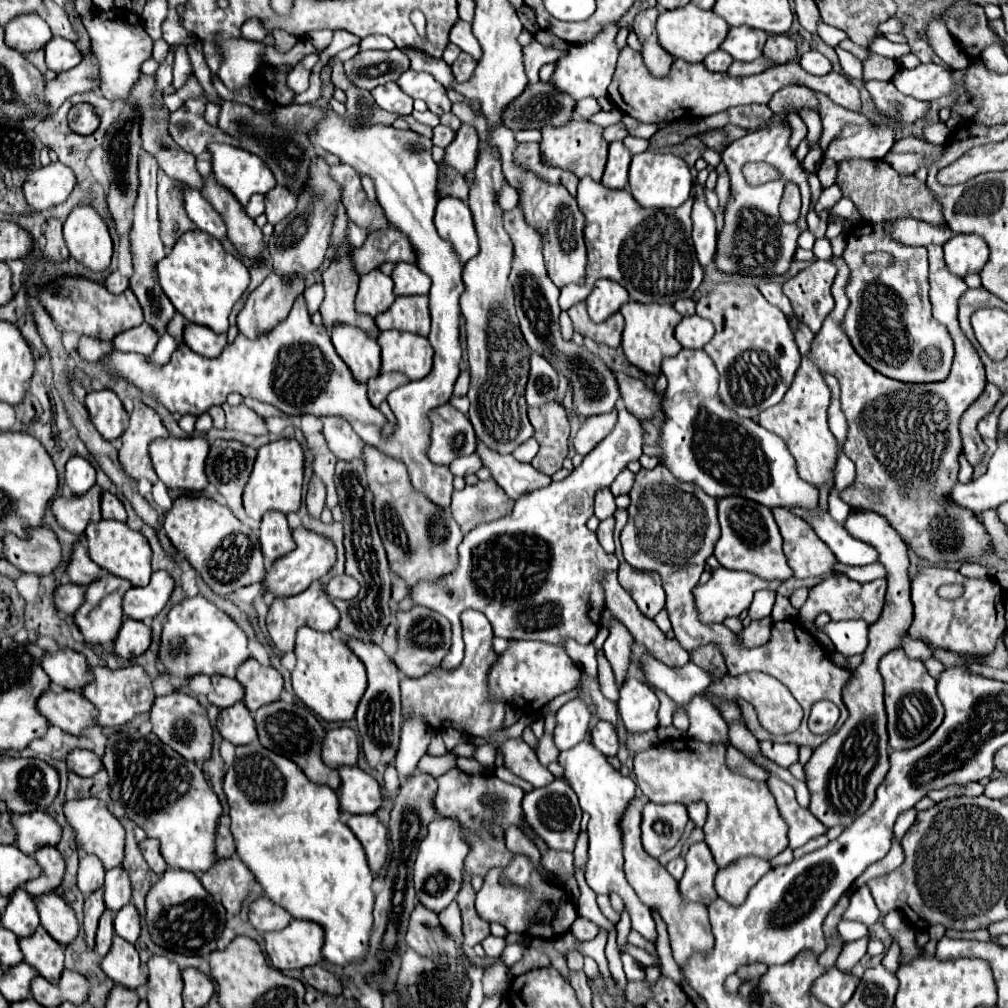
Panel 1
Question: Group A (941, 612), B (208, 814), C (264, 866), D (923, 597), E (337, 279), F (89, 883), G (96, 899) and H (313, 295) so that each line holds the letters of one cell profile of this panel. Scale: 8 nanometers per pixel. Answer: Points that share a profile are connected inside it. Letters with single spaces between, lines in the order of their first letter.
A D
B
C
E
F
G
H

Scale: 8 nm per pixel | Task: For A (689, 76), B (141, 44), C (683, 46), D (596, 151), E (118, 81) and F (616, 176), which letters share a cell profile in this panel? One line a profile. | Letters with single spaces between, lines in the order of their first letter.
A
B E
C
D
F

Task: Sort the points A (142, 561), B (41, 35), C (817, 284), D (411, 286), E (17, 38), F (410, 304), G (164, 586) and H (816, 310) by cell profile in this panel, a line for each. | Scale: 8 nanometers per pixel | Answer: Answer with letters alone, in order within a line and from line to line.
A
B E
C H
D
F
G

